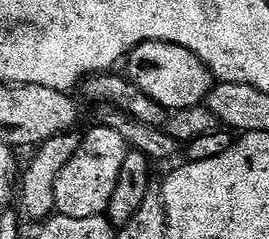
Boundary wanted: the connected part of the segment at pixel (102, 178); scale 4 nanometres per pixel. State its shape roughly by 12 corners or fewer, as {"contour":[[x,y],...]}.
{"contour":[[107,125],[62,169],[56,210],[104,215],[130,147]]}

